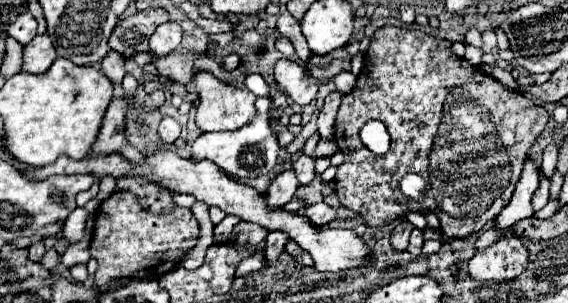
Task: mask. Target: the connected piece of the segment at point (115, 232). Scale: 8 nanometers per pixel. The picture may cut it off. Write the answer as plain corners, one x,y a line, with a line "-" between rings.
114,192
98,208
96,228
90,242
90,254
98,260
94,282
104,286
118,278
148,278
156,280
174,270
182,258
196,246
200,226
188,208
176,208
168,214
148,214
140,210
136,196

